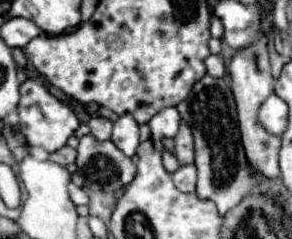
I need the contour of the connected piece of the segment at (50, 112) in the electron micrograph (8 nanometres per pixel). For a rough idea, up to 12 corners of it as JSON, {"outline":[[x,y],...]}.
{"outline":[[23,81],[17,127],[47,153],[79,127],[41,81]]}

